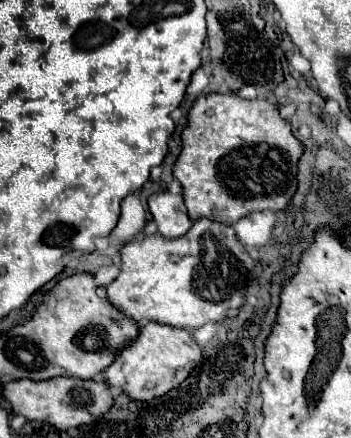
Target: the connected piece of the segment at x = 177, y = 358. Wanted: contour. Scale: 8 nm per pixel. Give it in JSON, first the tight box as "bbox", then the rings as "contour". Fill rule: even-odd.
{"bbox":[103,323,201,401],"contour":[[[147,323],[139,329],[139,337],[129,347],[125,347],[103,371],[103,381],[109,387],[121,387],[123,393],[133,401],[153,401],[155,397],[161,397],[173,387],[181,385],[187,375],[199,365],[199,361],[201,349],[189,331],[159,323]]]}

